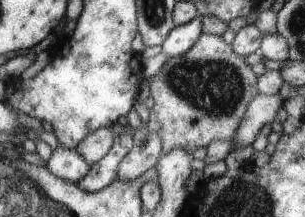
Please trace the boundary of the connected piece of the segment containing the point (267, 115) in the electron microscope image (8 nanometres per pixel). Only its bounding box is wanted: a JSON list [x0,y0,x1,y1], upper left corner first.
[231,94,284,151]

